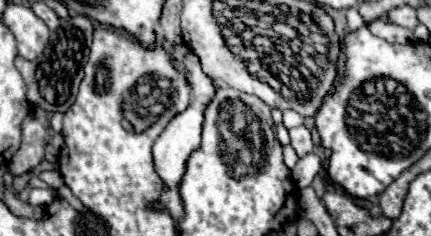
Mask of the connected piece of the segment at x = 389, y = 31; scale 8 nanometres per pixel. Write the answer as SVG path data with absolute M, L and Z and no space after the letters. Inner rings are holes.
M378 18L378 20L374 20L374 22L366 24L366 26L368 26L368 30L370 30L374 36L378 36L378 38L390 42L390 44L406 44L408 40L410 40L410 42L414 40L412 30L402 28L402 26L398 26L398 24L384 22L382 18Z

